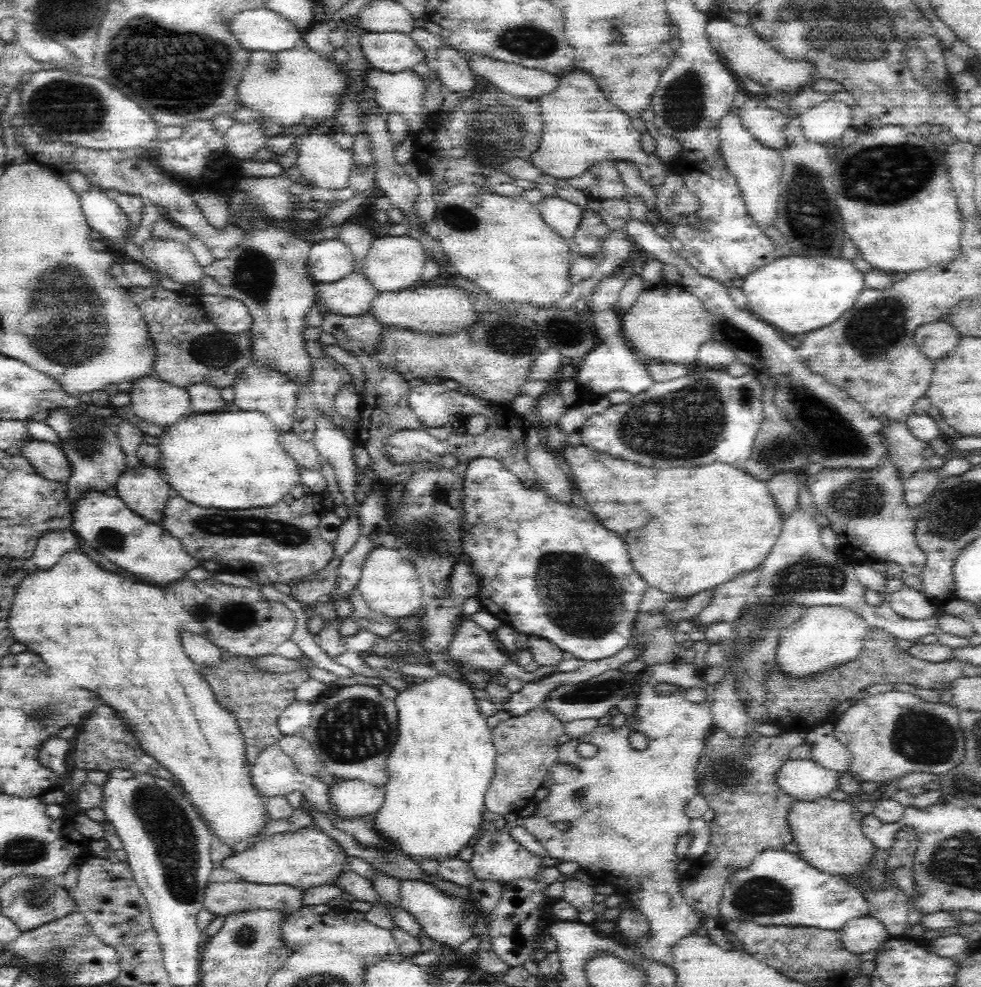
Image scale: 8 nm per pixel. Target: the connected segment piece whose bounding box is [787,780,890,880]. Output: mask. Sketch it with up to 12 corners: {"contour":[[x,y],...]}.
{"contour":[[798,801],[789,829],[808,864],[834,876],[858,876],[875,846],[854,819],[858,802]]}

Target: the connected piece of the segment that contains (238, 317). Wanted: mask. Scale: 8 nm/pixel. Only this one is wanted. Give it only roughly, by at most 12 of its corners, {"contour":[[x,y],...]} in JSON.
{"contour":[[201,295],[208,319],[222,332],[250,330],[253,319],[238,299]]}

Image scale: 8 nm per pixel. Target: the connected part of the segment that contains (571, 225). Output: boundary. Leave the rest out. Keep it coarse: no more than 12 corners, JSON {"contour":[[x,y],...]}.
{"contour":[[558,197],[536,204],[542,220],[570,241],[582,207]]}

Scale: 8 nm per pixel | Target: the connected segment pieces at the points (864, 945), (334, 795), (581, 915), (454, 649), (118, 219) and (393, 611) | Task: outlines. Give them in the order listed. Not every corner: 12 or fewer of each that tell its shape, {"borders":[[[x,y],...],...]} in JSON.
{"borders":[[[874,917],[849,920],[840,930],[841,946],[864,954],[889,940]],[[337,778],[329,786],[333,814],[342,820],[375,815],[381,787]],[[571,877],[562,883],[563,900],[578,909],[577,922],[597,922],[593,885]],[[460,610],[444,658],[501,671],[514,658]],[[104,190],[81,192],[81,211],[92,230],[122,241],[129,220]],[[374,548],[357,590],[384,619],[415,615],[420,578],[401,550]]]}

